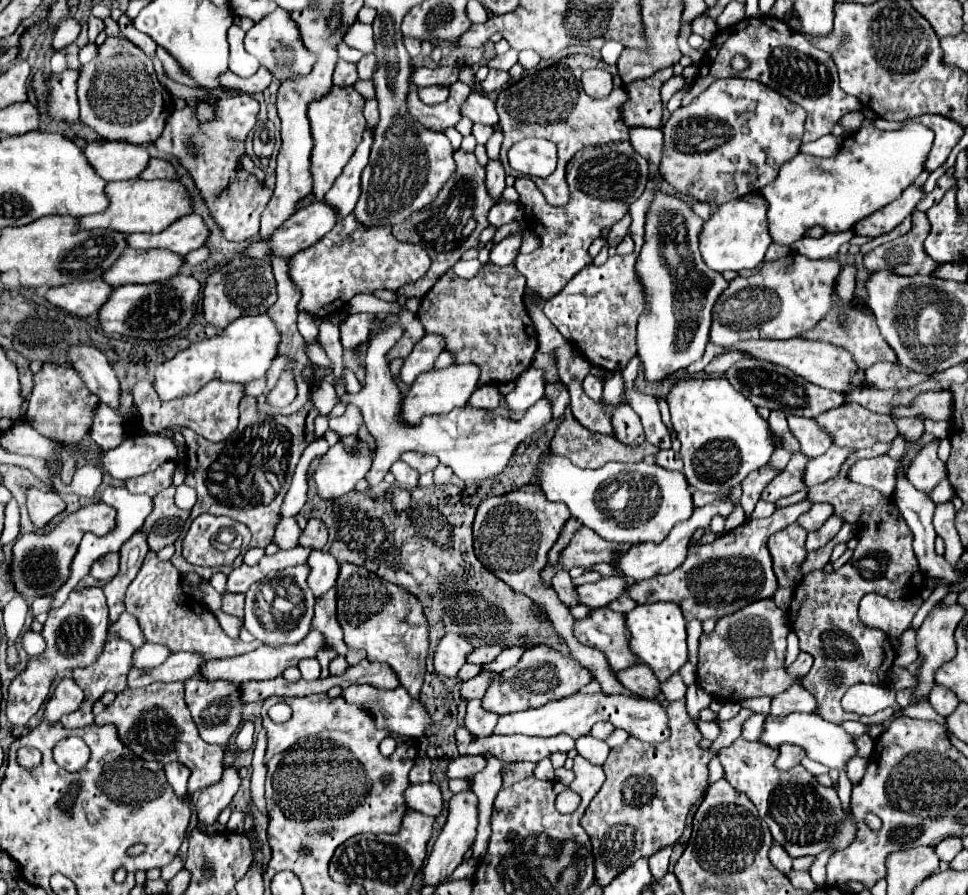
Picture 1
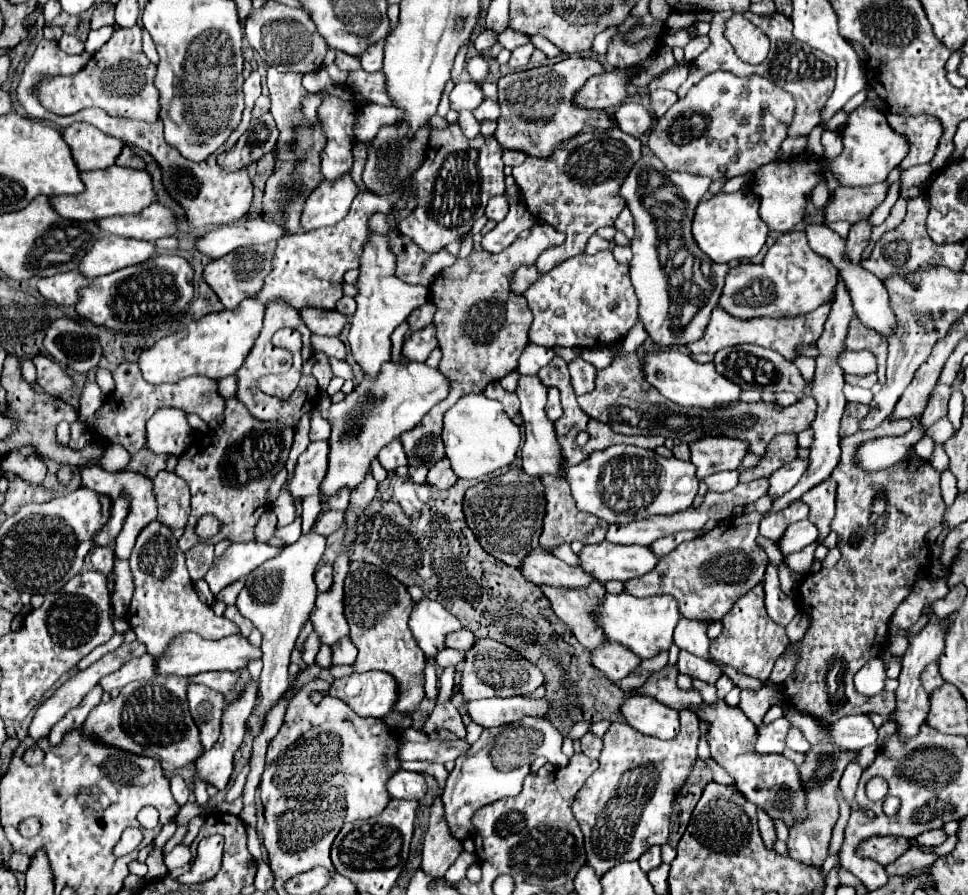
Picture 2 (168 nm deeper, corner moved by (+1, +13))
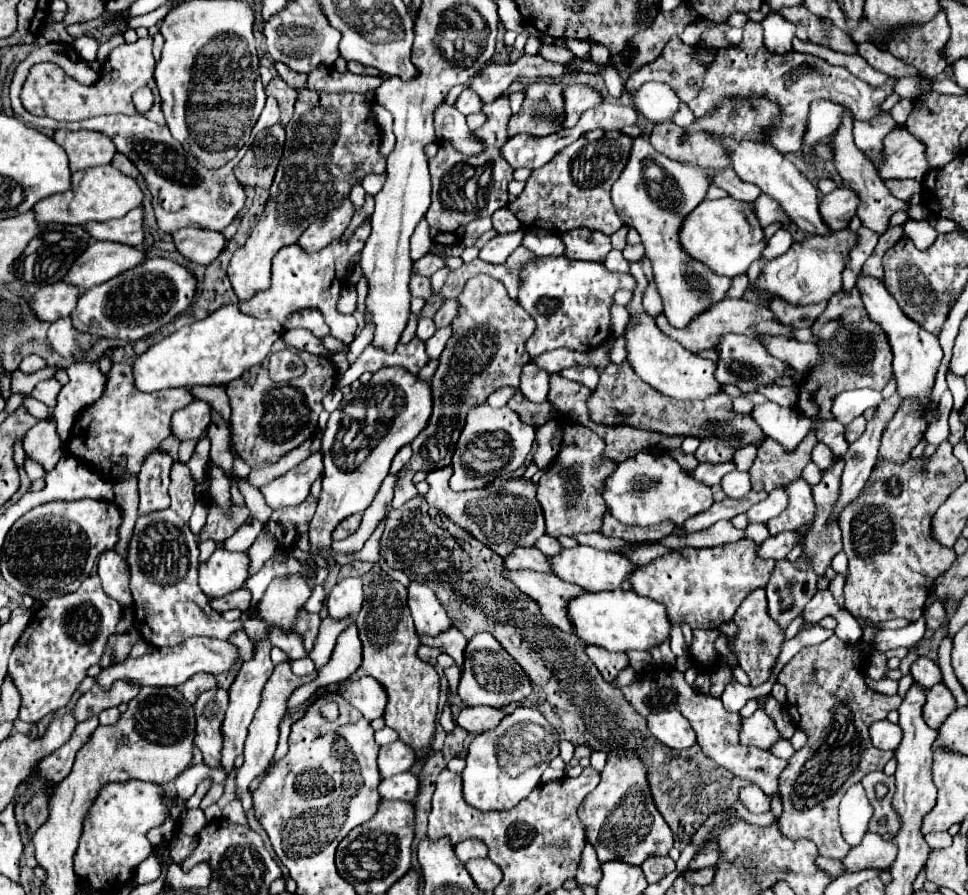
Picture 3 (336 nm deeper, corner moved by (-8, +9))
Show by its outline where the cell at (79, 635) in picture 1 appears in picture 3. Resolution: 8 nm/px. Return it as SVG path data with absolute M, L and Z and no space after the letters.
M88 576L76 592L42 604L16 642L8 666L8 674L22 694L20 720L38 722L70 702L78 684L86 678L86 670L100 662L106 640L116 632L120 618L120 604L104 594L98 576Z

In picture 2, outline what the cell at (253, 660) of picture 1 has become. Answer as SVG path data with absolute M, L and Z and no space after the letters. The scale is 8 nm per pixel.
M193 632L177 636L165 654L157 660L159 674L177 674L177 676L195 676L211 670L243 670L251 660L261 658L261 648L255 648L245 636L227 636L221 640L205 640Z

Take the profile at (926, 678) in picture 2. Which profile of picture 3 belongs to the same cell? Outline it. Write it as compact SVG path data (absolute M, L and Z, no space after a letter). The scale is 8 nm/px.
M918 656L910 666L910 674L912 674L914 682L920 684L922 688L932 688L934 684L942 682L942 672L940 672L938 664L934 660L930 660L928 656Z

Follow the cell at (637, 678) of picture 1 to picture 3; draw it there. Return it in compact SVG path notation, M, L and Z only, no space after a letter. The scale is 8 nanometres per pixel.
M586 646L586 654L596 664L602 678L606 678L608 682L612 682L618 676L618 672L628 666L628 656L620 652L606 652L598 646Z

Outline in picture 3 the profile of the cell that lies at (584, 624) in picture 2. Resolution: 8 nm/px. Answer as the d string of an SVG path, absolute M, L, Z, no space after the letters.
M504 570L504 576L514 582L520 592L538 602L542 616L546 616L552 626L560 628L562 632L574 632L566 614L566 604L570 598L584 594L582 588L558 580L554 574L542 574L534 570Z

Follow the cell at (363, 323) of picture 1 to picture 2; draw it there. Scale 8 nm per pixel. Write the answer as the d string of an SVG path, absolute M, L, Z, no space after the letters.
M303 308L301 316L303 316L307 328L319 336L339 336L343 326L349 322L349 316L345 316L337 310L325 312L319 308Z

